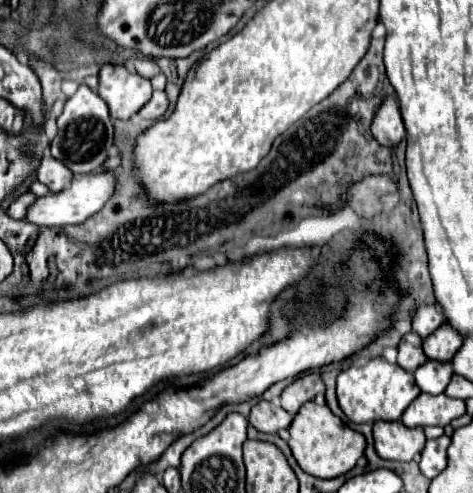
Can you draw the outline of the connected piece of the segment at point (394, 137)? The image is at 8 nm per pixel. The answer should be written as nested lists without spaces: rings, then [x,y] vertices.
[[[386,96],[378,106],[372,120],[372,134],[382,146],[388,146],[388,148],[396,146],[406,136],[400,108],[394,96]]]

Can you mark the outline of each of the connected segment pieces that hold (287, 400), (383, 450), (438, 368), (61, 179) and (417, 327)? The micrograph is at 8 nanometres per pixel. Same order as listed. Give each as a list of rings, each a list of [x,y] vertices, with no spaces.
[[[320,372],[302,374],[282,390],[280,404],[286,412],[290,412],[294,416],[300,410],[300,406],[308,400],[314,400],[314,396],[318,392],[324,392],[324,382],[322,382]]]
[[[374,422],[374,446],[380,458],[410,462],[422,452],[426,436],[422,428],[406,428],[398,422]]]
[[[426,360],[426,364],[422,364],[414,372],[416,384],[420,386],[422,392],[428,392],[428,394],[442,394],[452,374],[454,374],[452,364],[442,364],[434,360]]]
[[[44,156],[40,160],[38,180],[42,184],[46,184],[50,188],[50,192],[60,192],[62,188],[66,188],[66,184],[70,184],[72,178],[74,178],[74,174],[62,162],[54,160],[52,156]]]
[[[422,306],[414,314],[412,330],[416,334],[420,334],[422,338],[426,338],[426,336],[430,336],[442,324],[444,324],[444,316],[442,316],[442,312],[436,310],[436,306]]]

